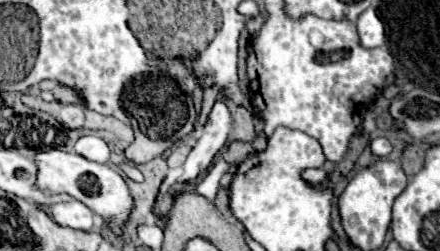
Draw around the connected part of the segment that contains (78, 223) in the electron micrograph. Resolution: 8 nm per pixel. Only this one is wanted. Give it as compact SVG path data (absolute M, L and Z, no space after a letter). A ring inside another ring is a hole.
M79 200L53 204L51 210L53 210L53 220L59 226L85 230L85 232L89 232L93 228L93 212Z

